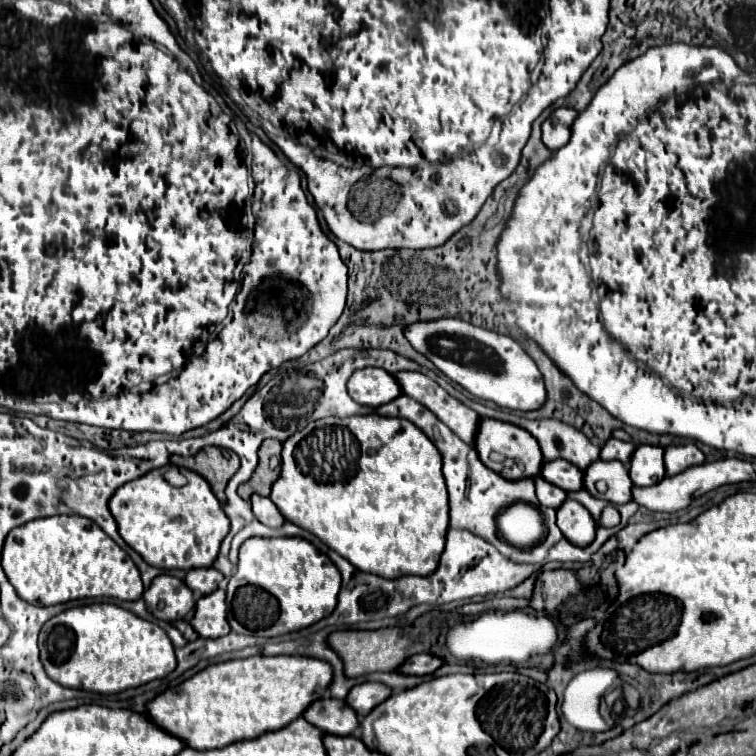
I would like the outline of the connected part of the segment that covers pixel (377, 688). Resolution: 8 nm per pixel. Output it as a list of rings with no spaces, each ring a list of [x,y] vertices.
[[[363,682],[349,692],[347,704],[355,708],[361,718],[365,718],[377,704],[387,700],[391,694],[393,690],[381,682]]]

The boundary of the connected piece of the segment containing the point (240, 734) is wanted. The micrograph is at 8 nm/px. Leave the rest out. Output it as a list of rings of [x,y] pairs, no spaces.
[[[251,656],[207,666],[183,684],[165,690],[147,704],[149,718],[163,730],[181,738],[189,748],[215,750],[239,740],[253,740],[269,730],[281,730],[297,720],[333,682],[333,668],[325,660],[305,656]]]

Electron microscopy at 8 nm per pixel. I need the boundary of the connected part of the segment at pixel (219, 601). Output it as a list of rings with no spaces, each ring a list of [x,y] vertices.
[[[223,588],[211,592],[209,596],[201,596],[197,600],[191,626],[197,630],[201,638],[221,638],[231,632],[227,622],[227,606],[225,606]]]

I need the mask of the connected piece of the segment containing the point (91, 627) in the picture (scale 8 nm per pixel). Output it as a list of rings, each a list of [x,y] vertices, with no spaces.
[[[89,604],[53,616],[41,628],[39,650],[51,680],[99,694],[137,688],[175,670],[175,652],[165,630],[115,604]]]

